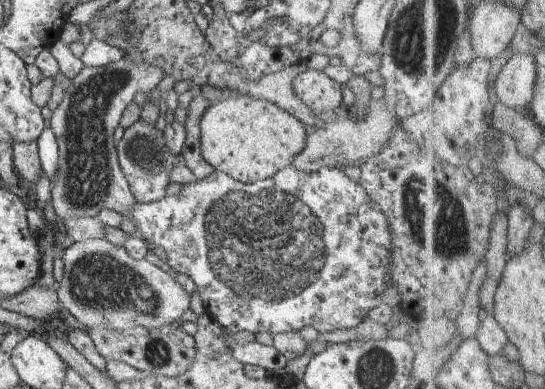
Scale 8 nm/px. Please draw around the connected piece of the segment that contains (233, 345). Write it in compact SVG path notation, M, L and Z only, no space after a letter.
M231 337L229 347L232 354L243 364L260 365L268 373L279 371L285 367L287 359L281 355L273 346L268 346L254 342L247 344L237 344Z

